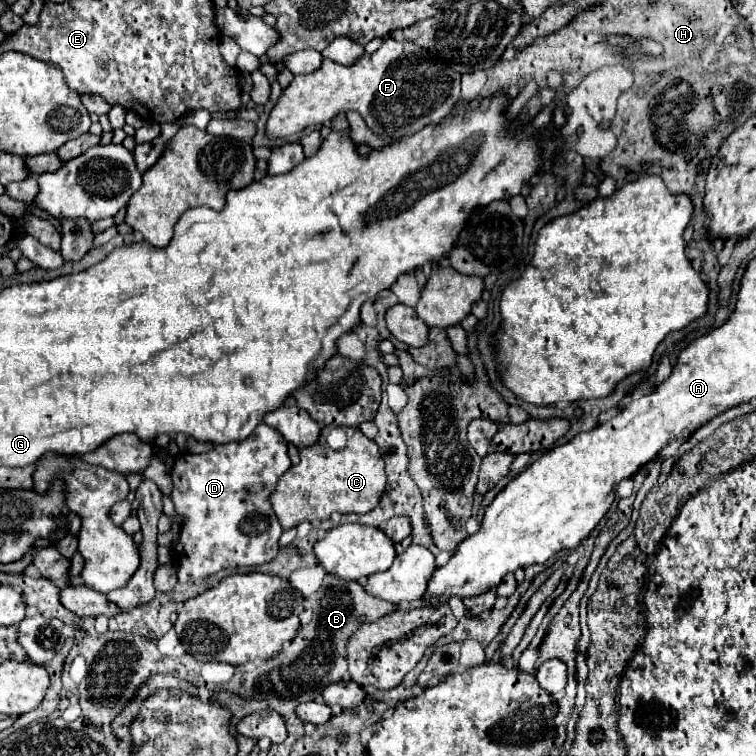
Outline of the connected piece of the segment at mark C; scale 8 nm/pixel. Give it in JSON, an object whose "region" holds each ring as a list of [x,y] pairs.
{"region":[[[347,427],[347,445],[341,451],[333,451],[327,445],[325,433],[319,437],[319,441],[313,447],[301,449],[301,463],[293,465],[277,483],[275,493],[271,495],[273,509],[279,517],[279,523],[283,529],[297,527],[305,519],[327,519],[331,513],[367,513],[379,505],[379,499],[383,497],[385,485],[387,485],[387,475],[385,475],[385,463],[379,453],[379,447],[375,441],[367,439],[359,429]]]}

